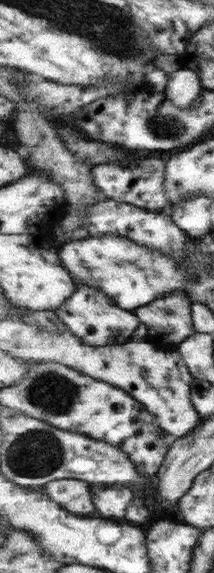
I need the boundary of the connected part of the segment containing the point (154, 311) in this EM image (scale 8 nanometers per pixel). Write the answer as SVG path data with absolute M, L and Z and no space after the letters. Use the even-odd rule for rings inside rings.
M173 291L152 303L135 310L140 322L148 326L147 339L163 348L179 346L185 339L196 333L193 324L192 301L186 291Z

